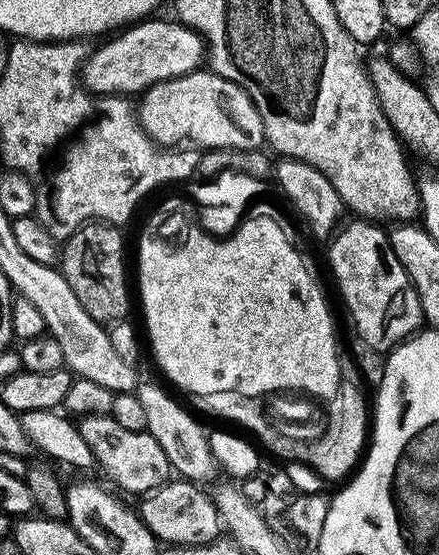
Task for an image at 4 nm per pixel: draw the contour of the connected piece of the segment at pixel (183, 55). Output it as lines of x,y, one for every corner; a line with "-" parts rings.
146,17
126,26
106,38
102,47
92,48
79,72
85,90
96,95
118,93
129,97
132,91
144,92
152,83
198,70
207,55
204,39
180,21
157,18

